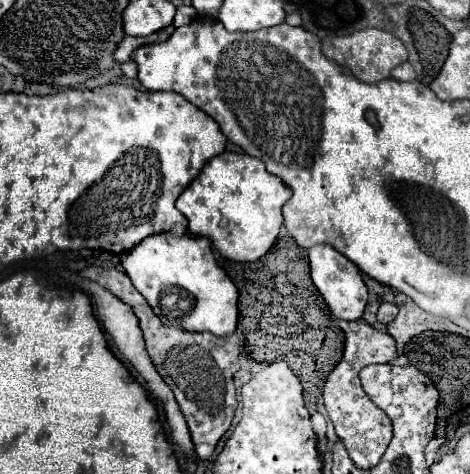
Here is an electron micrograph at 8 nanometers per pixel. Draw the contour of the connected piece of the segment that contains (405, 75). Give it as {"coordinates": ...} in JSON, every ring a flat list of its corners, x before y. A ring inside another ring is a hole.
{"coordinates":[[408,61,404,65,398,65,390,75,398,81,414,81,416,79,416,71,412,69,412,65]]}

